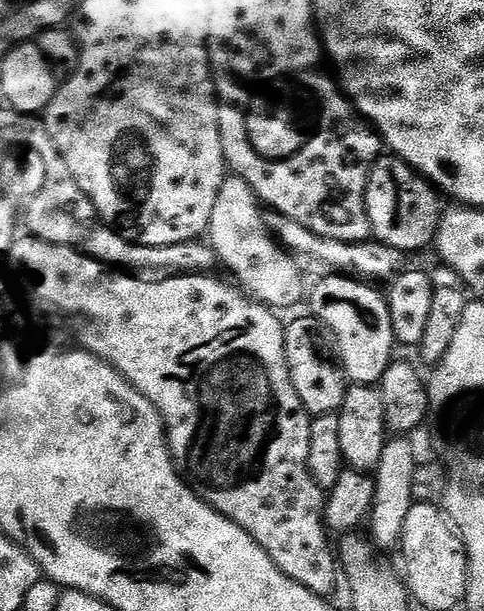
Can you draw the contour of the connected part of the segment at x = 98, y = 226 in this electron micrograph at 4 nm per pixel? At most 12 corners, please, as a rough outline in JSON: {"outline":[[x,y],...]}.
{"outline":[[51,145],[47,180],[24,221],[146,283],[215,270],[206,241],[128,242],[98,216]]}

